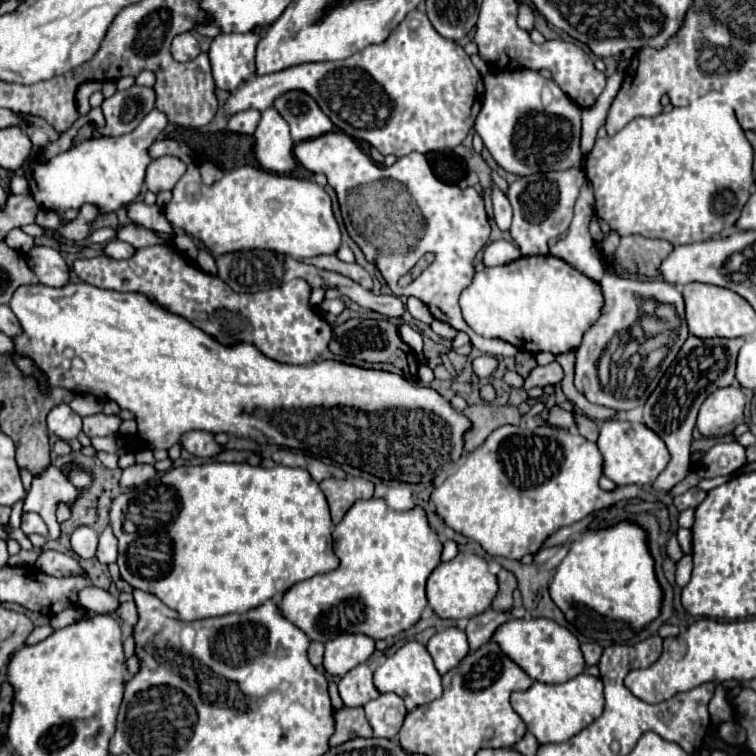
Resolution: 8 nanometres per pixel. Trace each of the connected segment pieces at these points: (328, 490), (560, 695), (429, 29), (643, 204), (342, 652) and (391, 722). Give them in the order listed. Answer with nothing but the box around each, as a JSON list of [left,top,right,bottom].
[[320,476,374,524],[512,672,604,744],[224,10,484,158],[584,92,752,246],[324,634,374,676],[364,694,406,740]]

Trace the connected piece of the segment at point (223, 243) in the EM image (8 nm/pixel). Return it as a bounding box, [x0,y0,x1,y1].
[164,164,342,258]

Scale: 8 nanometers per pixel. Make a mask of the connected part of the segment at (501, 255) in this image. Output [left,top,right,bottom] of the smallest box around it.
[484,240,520,266]

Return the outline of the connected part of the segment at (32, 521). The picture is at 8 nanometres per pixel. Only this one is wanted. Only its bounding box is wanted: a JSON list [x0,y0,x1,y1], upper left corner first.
[22,512,48,536]

